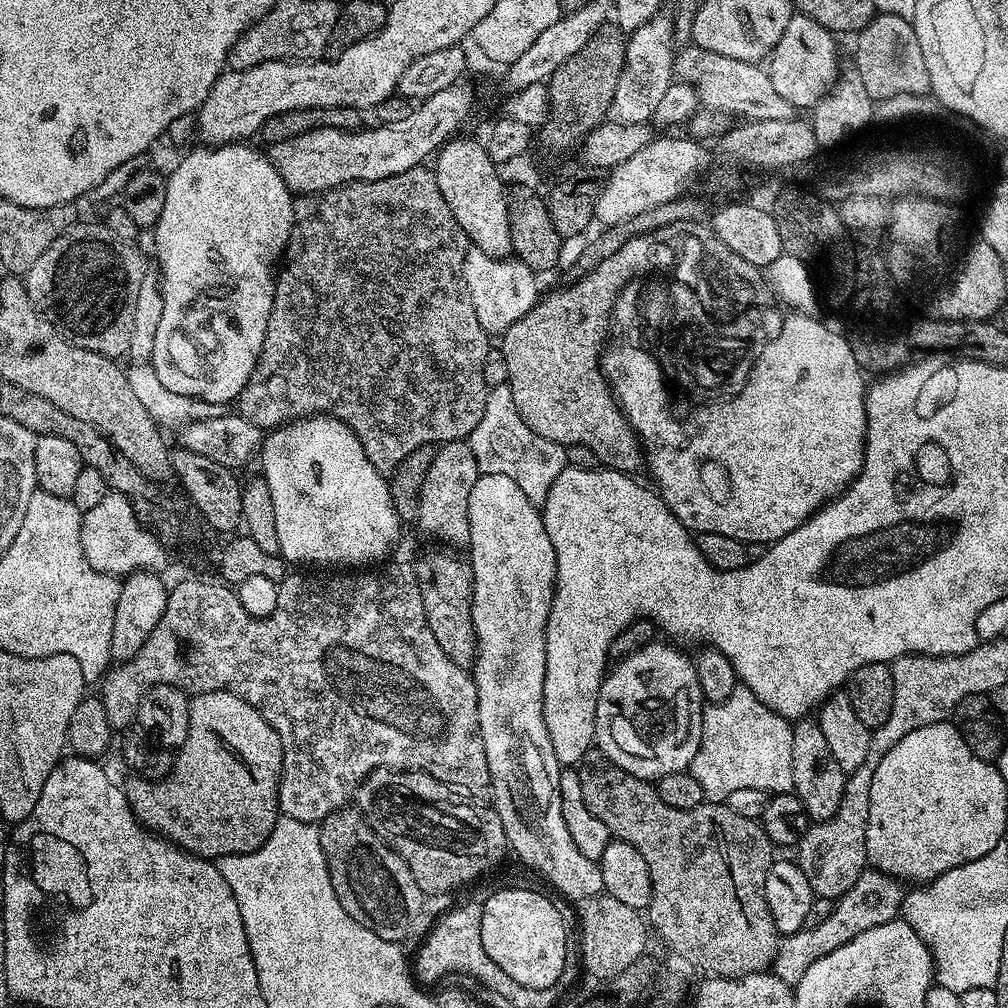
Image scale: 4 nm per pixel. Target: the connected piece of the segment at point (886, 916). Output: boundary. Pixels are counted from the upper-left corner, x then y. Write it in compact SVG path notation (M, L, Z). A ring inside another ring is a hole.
M865 870L858 882L854 882L854 886L850 886L850 890L846 890L846 894L839 896L831 905L833 908L829 916L822 917L817 924L809 923L799 932L781 939L772 960L771 971L777 979L794 986L802 978L802 974L806 974L806 970L810 970L810 966L818 962L818 958L834 954L838 946L846 946L846 942L858 938L858 934L866 934L866 930L874 930L874 926L882 926L895 919L904 907L905 895L905 885L896 877L887 876L885 872Z

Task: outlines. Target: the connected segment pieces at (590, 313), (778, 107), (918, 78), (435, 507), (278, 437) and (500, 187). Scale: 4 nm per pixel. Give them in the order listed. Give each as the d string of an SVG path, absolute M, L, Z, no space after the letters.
M636 235L624 246L619 247L610 258L598 262L589 273L580 280L573 280L561 292L552 292L541 299L525 316L518 318L514 326L507 328L499 341L498 347L505 355L508 373L507 385L514 398L514 406L534 430L542 438L555 444L579 446L588 448L596 456L597 461L616 462L624 460L632 448L633 438L626 422L621 422L617 415L617 407L611 397L611 392L604 391L602 374L598 367L600 351L602 350L602 329L604 329L605 313L609 312L609 304L622 290L625 280L633 273L651 273L652 255L657 254L658 247L651 235Z
M695 46L683 47L675 53L672 61L672 74L679 83L689 84L696 90L701 105L714 108L718 112L733 114L743 108L757 108L759 119L762 120L786 120L793 115L794 108L787 104L778 90L774 90L774 82L770 82L767 71L759 63L750 60L739 60L722 54L714 54L710 50L702 50Z
M879 13L855 33L854 40L855 75L873 101L893 100L895 96L927 97L931 93L930 70L926 70L926 58L922 58L922 46L918 46L918 34L909 17Z
M467 439L439 445L434 462L430 462L430 471L426 473L426 482L422 482L418 527L429 532L441 545L463 549L470 538L470 489L481 474Z
M317 414L315 416L305 416L299 420L291 421L279 428L271 429L263 437L262 447L258 453L258 461L264 469L262 475L264 481L270 486L270 498L274 498L274 526L278 526L278 546L280 556L285 561L293 560L296 566L312 566L308 564L352 564L348 566L364 566L367 560L380 560L396 544L396 539L400 536L402 521L396 517L396 511L392 505L392 495L388 489L388 480L385 473L379 472L372 465L370 458L362 450L358 438L348 429L348 425L337 420L332 414Z
M460 139L449 140L435 153L434 175L438 182L438 190L442 190L458 226L462 226L462 230L474 247L491 256L511 257L513 250L506 184L500 181L500 176L496 173L497 165L488 155L488 149L481 141L479 144L476 140Z

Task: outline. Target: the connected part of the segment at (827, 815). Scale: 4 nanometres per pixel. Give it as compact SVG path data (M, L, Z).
M805 718L792 724L790 762L792 792L802 802L809 821L819 822L832 818L842 800L846 774L838 766L838 762L834 762L834 754L830 754L830 746L826 746L826 738L815 719Z

